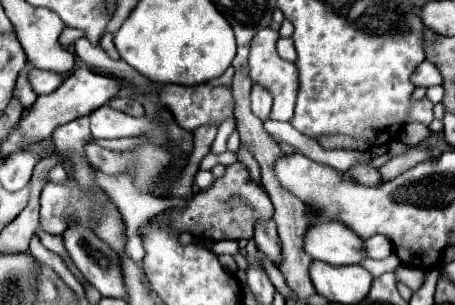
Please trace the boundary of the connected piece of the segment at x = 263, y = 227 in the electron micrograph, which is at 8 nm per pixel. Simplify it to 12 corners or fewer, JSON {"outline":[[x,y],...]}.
{"outline":[[272,218],[256,220],[258,250],[278,266],[280,240]]}

